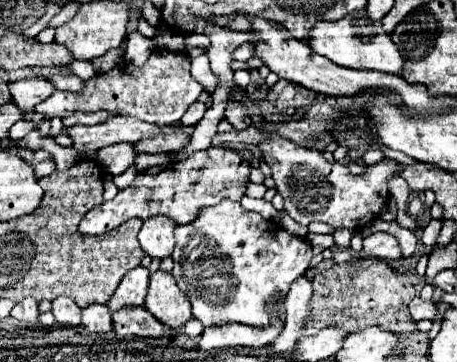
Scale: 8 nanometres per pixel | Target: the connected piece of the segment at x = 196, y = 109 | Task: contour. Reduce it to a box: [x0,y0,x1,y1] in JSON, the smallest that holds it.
[181,101,207,125]

